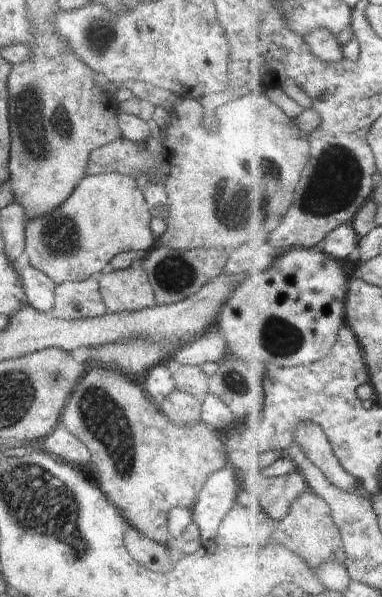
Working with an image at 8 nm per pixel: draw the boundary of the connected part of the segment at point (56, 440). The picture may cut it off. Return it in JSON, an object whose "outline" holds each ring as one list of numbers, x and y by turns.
{"outline":[[59,422,55,429,44,439,43,446,54,456,62,458,64,462,76,464,77,467,80,467,80,464,88,464,88,460,90,460,88,448,80,440,76,440,66,430,62,422]]}

